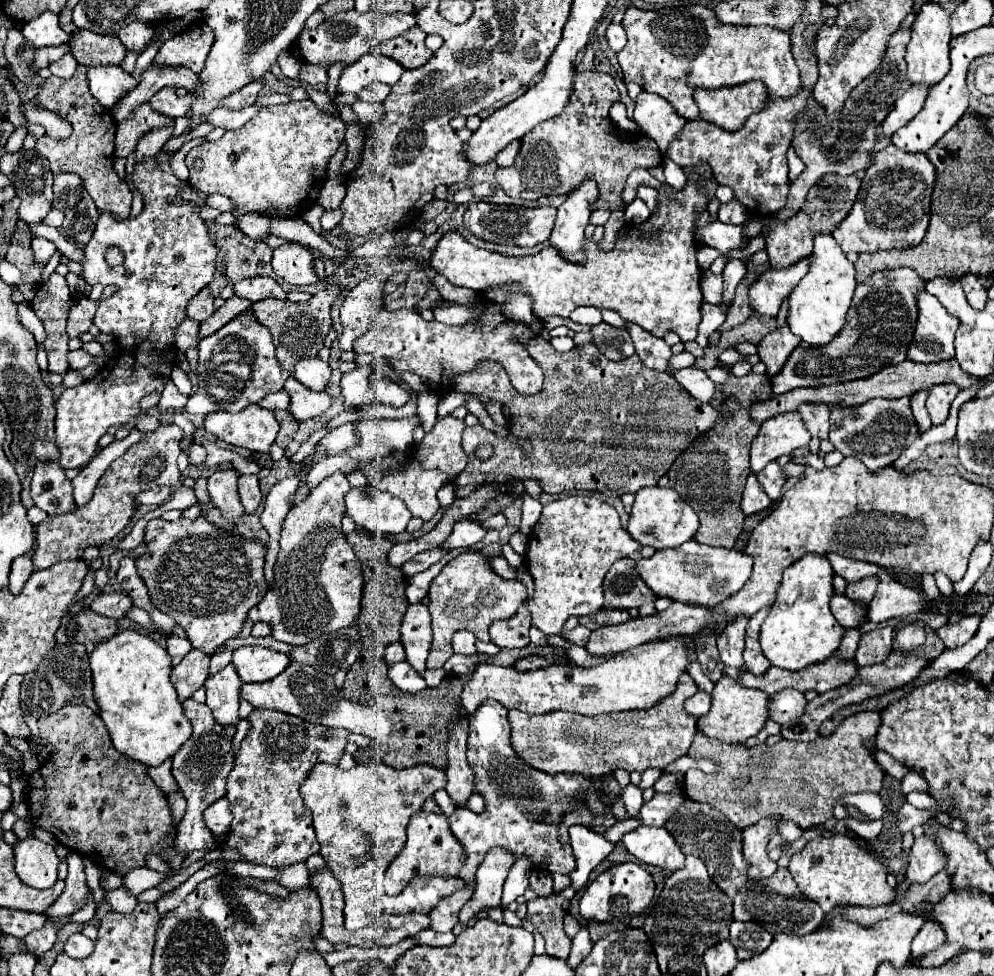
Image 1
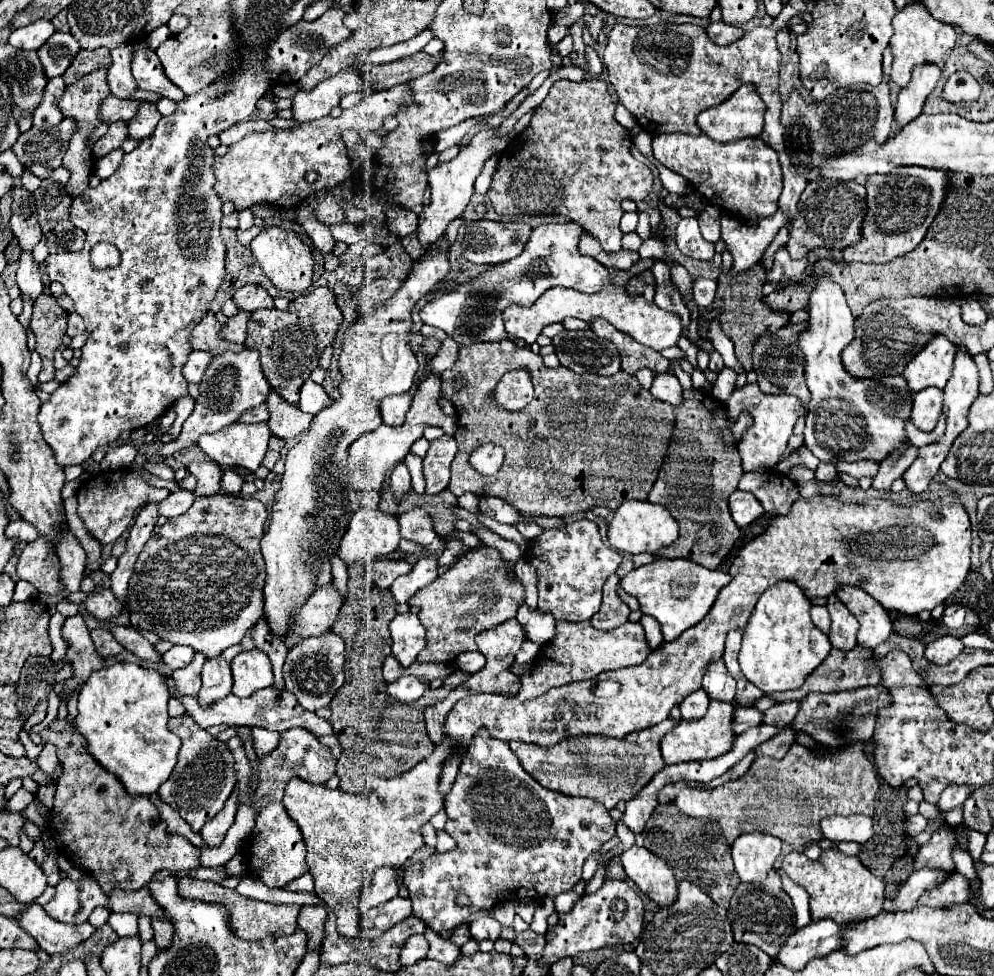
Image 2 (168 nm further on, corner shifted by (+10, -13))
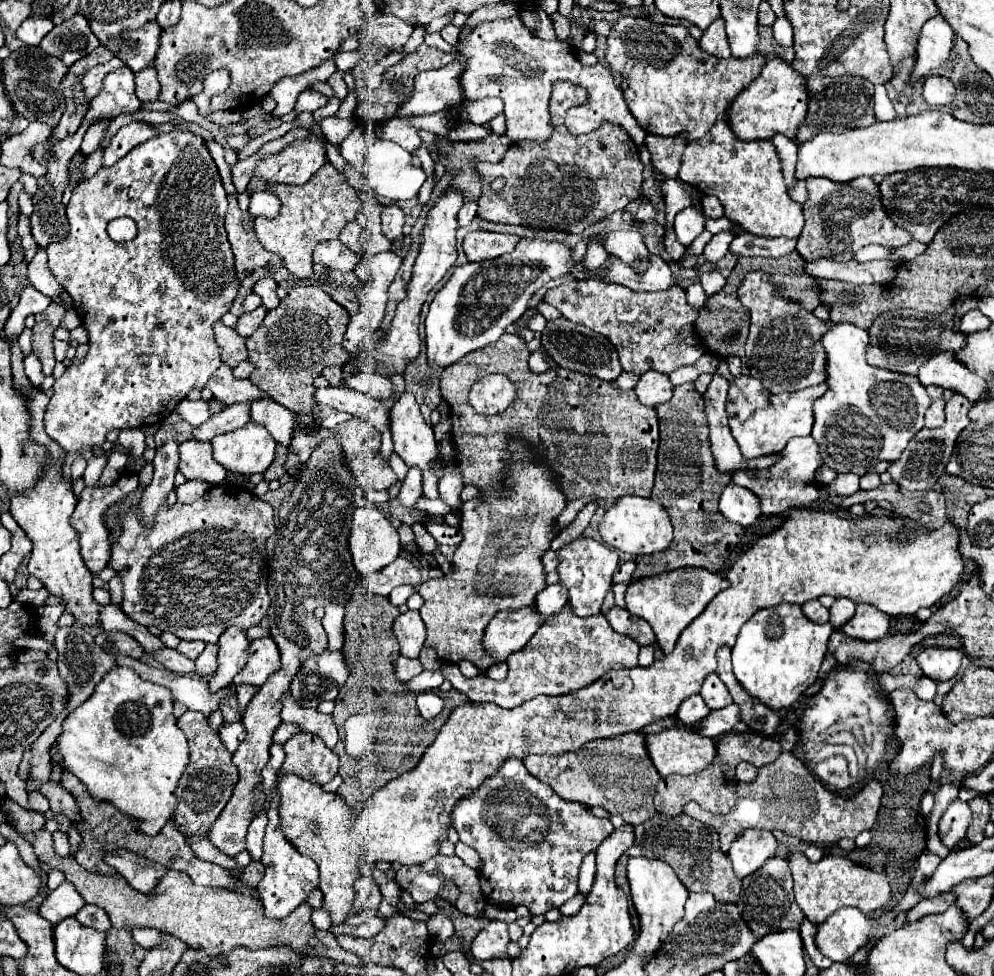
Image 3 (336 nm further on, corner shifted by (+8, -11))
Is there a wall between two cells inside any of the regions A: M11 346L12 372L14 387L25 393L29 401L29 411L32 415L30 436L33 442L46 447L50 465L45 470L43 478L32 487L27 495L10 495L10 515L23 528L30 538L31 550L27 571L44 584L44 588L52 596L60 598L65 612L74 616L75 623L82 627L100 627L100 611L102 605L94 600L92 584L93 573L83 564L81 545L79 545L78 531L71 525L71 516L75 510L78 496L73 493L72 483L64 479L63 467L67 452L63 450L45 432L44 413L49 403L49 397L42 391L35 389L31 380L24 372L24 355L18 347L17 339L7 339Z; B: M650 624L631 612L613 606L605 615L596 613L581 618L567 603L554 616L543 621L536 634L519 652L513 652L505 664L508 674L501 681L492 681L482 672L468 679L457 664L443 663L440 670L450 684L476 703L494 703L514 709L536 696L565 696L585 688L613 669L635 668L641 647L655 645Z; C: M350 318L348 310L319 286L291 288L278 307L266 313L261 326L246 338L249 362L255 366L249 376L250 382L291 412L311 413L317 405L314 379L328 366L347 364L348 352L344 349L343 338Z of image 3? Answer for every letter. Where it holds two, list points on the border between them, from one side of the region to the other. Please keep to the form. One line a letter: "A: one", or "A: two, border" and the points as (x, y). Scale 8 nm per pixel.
A: one
B: two, border (605, 615), (604, 619), (616, 631), (623, 635), (628, 635), (641, 646)
C: one

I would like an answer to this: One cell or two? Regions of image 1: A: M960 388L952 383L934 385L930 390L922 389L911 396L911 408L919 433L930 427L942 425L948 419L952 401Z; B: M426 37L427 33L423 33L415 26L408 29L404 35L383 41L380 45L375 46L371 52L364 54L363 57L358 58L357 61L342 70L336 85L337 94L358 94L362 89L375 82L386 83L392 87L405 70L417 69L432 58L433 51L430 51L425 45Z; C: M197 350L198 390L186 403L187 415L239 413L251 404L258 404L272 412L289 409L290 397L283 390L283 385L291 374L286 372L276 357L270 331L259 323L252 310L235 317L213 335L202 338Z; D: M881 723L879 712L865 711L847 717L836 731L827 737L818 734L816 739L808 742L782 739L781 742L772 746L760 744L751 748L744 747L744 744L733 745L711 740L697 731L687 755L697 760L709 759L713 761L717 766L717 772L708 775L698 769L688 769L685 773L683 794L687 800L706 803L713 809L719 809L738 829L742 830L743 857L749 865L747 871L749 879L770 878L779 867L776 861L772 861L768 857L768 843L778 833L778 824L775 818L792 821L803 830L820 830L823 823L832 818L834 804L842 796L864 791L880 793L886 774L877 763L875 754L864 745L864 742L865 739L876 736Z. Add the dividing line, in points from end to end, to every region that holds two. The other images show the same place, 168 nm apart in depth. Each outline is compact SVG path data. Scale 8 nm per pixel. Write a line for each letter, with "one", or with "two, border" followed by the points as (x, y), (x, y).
A: two, border (927, 390), (924, 406), (933, 425)
B: two, border (370, 52), (388, 56), (405, 69)
C: two, border (282, 390), (269, 392), (256, 403)
D: two, border (774, 818), (761, 818), (742, 830)

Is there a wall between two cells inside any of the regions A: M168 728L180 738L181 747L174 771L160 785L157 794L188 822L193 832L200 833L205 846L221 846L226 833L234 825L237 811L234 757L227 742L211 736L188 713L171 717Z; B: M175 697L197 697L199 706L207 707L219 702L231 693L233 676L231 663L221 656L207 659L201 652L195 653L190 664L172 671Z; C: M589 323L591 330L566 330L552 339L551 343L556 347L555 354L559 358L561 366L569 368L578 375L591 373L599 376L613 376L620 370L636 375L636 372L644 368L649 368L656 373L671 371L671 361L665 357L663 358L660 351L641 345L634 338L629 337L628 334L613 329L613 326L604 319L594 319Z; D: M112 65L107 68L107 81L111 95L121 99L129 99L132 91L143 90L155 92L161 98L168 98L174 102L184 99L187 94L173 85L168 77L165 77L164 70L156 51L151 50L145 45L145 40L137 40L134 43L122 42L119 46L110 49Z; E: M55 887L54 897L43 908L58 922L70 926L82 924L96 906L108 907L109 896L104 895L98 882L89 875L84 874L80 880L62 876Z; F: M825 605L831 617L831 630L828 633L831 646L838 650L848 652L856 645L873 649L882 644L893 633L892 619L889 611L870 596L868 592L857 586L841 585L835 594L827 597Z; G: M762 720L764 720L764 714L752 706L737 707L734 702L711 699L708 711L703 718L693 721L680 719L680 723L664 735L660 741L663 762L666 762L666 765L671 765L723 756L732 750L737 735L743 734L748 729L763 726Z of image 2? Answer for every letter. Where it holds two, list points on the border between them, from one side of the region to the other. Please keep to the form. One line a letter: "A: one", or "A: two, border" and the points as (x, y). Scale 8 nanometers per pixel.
A: two, border (234, 788), (223, 806), (201, 826), (200, 832)
B: two, border (207, 659), (200, 671), (200, 686), (197, 696)
C: two, border (591, 330), (600, 337), (609, 339), (615, 345), (619, 351), (621, 369)
D: two, border (134, 43), (130, 67), (137, 88)
E: one
F: two, border (834, 596), (847, 607), (859, 623), (856, 634), (857, 644)
G: two, border (736, 706), (732, 712), (732, 728), (736, 735)

